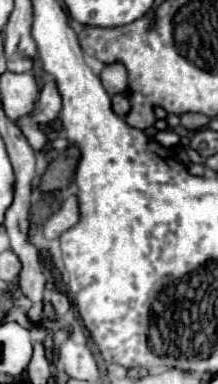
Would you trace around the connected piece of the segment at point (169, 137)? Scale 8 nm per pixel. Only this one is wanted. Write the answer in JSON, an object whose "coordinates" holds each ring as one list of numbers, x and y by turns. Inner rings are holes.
{"coordinates":[[172,130,158,131,154,139,165,148,173,148,180,143,180,136]]}

